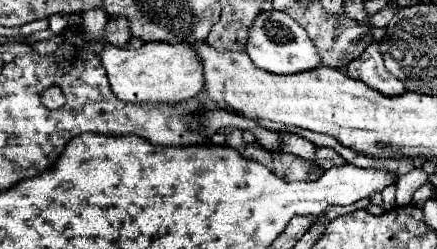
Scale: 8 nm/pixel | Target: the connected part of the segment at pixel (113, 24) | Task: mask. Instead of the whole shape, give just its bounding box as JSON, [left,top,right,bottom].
[105,18,129,46]

